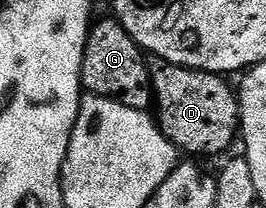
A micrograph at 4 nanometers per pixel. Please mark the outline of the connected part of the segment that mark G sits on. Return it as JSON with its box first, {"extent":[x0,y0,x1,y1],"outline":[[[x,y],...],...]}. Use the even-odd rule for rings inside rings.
{"extent":[81,16,154,111],"outline":[[[108,16],[102,22],[94,21],[89,27],[87,44],[83,52],[83,68],[81,69],[81,84],[88,93],[115,100],[127,108],[148,111],[154,105],[153,101],[153,81],[149,75],[151,66],[147,59],[146,51],[141,49],[141,45],[121,27],[116,17]]]}

